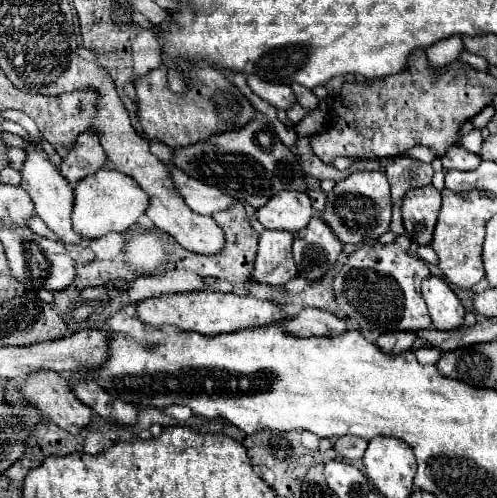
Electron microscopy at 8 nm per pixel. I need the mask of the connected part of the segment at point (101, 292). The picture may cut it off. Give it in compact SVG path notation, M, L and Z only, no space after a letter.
M98 287L84 288L80 292L80 296L87 301L96 300L96 299L101 299L102 301L106 301L109 298L106 290L102 287L101 287L101 289Z

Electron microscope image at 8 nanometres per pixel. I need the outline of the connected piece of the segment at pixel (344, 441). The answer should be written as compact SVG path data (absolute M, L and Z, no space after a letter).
M346 435L346 437L338 437L338 439L336 439L334 449L336 449L342 457L346 457L346 459L350 459L350 461L358 461L358 459L364 455L366 445L368 445L366 439Z

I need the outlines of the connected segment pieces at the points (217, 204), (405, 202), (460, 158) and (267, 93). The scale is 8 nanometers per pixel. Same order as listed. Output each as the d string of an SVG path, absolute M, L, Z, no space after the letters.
M170 167L170 169L172 169L172 179L174 179L178 191L182 193L186 205L192 211L196 211L200 215L212 215L220 209L230 209L230 205L234 205L234 199L230 195L224 195L222 191L218 191L202 181L196 181L174 167Z
M432 185L410 189L402 199L402 223L416 245L430 245L440 213L440 191Z
M452 145L446 155L440 159L444 169L456 169L456 171L472 171L480 165L480 157L476 153L466 151L462 145Z
M248 77L248 85L250 89L264 101L268 101L270 105L274 105L276 109L282 109L282 111L288 111L290 105L296 103L294 99L294 93L288 85L274 85L274 83L268 83L268 81L262 81L260 77Z

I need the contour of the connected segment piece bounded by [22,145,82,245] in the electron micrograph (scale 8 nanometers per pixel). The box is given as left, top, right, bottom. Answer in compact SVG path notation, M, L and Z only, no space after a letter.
M30 145L26 149L28 157L26 163L22 167L22 189L30 195L30 199L34 201L36 207L36 215L64 241L64 243L82 243L82 239L78 239L78 233L74 233L72 229L72 207L74 207L74 189L70 187L70 183L66 183L66 179L58 173L58 169L46 159L46 153L38 147L38 145Z

